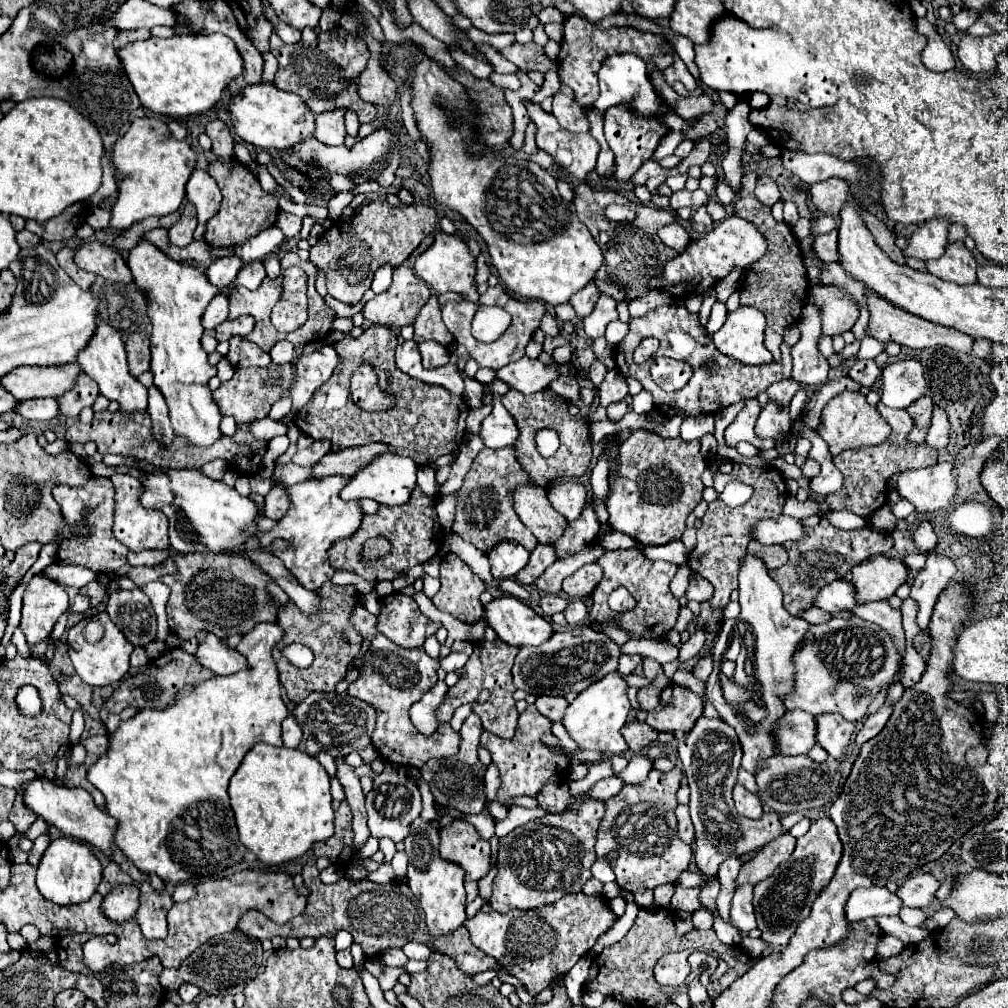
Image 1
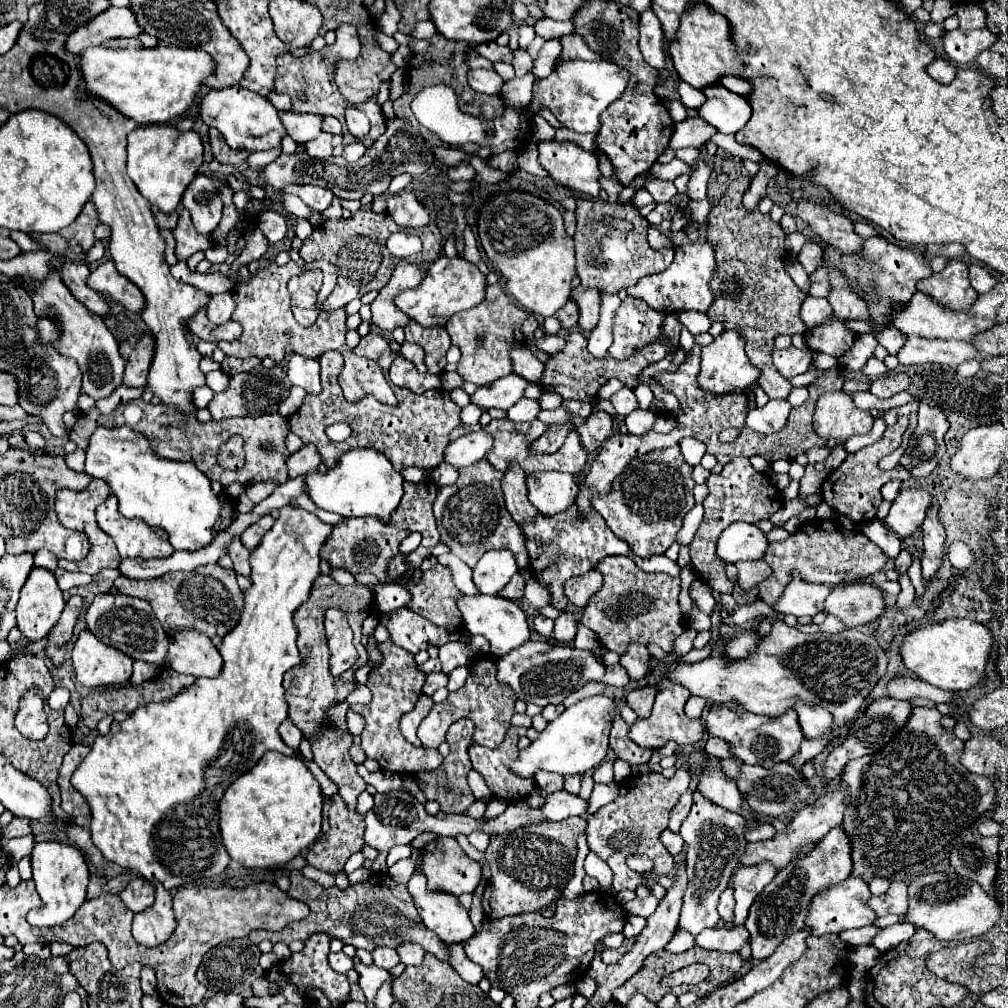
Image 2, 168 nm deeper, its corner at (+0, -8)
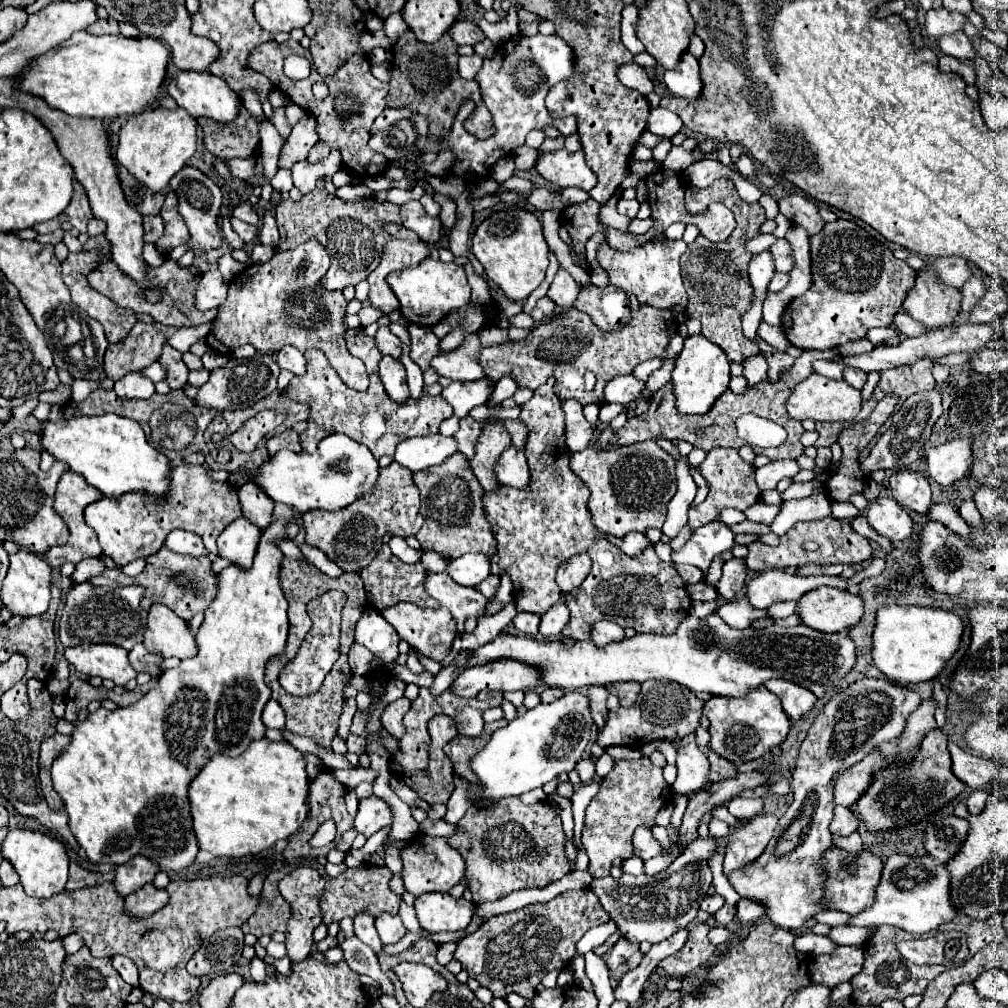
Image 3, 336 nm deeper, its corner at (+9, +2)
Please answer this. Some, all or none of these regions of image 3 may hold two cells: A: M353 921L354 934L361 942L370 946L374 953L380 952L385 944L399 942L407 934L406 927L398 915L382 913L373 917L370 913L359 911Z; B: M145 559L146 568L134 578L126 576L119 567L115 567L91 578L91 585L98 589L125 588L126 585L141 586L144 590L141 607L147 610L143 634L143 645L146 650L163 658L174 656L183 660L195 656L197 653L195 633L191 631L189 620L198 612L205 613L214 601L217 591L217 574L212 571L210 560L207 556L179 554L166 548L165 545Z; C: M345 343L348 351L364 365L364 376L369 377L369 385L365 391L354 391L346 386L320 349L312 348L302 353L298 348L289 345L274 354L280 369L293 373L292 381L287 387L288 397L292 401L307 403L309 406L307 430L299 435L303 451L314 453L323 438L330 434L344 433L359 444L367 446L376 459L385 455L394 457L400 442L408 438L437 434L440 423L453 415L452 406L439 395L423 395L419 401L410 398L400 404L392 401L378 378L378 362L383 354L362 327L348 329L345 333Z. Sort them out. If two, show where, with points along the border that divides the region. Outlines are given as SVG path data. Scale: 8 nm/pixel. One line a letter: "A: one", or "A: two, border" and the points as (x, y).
A: two, border (375, 917), (374, 927), (379, 940), (383, 944)
B: two, border (147, 610), (155, 602), (163, 603), (188, 623)
C: two, border (303, 352), (305, 371), (302, 374), (293, 375)

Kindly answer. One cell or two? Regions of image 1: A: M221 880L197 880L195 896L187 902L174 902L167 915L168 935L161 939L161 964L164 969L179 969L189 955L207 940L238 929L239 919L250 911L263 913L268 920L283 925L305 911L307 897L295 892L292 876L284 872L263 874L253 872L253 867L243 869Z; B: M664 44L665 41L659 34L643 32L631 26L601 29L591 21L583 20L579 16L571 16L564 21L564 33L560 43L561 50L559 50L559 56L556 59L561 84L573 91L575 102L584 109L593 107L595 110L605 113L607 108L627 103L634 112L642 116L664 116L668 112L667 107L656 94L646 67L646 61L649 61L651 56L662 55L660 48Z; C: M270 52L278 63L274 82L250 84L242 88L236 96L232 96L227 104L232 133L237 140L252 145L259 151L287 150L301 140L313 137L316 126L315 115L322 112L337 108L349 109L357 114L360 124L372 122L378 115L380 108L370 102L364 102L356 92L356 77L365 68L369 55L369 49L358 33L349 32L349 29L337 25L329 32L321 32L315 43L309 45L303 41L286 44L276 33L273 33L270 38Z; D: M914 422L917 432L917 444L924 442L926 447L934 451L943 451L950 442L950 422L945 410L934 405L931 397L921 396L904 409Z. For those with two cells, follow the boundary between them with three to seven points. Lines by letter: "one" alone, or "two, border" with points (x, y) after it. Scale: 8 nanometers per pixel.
A: one
B: two, border (645, 61), (629, 52), (609, 55), (597, 69), (598, 96), (592, 102), (592, 106)
C: two, border (272, 82), (280, 89), (296, 93), (314, 115)
D: two, border (933, 404), (929, 424), (923, 438), (924, 441)

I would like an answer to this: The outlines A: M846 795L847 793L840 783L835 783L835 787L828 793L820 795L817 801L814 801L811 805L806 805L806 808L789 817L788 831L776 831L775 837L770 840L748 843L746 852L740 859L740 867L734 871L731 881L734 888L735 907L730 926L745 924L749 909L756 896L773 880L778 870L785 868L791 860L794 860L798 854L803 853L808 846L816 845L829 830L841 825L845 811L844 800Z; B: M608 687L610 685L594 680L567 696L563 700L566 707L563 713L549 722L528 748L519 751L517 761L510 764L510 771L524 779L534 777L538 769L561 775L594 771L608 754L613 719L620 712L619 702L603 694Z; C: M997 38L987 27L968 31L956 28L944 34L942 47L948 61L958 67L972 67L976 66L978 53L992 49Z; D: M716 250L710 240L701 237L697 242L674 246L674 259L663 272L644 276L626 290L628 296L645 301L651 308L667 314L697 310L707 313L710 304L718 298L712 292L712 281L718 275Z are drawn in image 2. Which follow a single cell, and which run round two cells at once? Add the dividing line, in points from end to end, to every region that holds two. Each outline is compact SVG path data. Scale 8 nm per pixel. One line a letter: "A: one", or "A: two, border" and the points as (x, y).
A: two, border (740, 865), (749, 866), (768, 862), (776, 871)
B: two, border (602, 694), (590, 695), (566, 708)
C: one
D: one

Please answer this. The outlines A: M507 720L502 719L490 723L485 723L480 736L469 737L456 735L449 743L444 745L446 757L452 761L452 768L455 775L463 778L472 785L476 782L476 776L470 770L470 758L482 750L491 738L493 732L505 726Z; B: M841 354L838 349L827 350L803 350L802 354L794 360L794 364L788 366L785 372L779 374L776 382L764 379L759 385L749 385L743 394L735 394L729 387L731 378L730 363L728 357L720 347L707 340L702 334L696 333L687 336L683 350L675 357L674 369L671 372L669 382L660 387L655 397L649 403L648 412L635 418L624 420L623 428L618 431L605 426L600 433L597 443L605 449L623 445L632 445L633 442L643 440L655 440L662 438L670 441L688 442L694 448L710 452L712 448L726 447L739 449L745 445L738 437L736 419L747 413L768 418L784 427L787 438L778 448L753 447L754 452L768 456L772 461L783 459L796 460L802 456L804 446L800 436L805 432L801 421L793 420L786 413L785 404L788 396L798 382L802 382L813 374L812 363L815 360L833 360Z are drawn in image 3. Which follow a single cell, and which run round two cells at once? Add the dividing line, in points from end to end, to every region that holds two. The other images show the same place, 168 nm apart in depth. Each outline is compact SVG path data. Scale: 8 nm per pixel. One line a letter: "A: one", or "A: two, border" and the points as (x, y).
A: one
B: two, border (669, 380), (675, 409), (688, 415), (708, 411), (728, 387)

